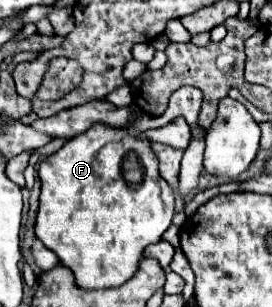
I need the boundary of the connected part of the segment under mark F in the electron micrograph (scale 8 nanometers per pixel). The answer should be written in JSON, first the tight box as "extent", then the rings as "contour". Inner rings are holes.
{"extent":[35,125,175,291],"contour":[[[93,125],[89,131],[69,139],[57,153],[43,159],[37,173],[41,179],[41,195],[35,219],[35,235],[59,257],[63,267],[73,271],[77,287],[85,291],[119,287],[129,281],[139,269],[145,247],[159,243],[161,235],[171,225],[175,213],[173,189],[165,183],[165,179],[159,177],[157,157],[149,149],[149,141],[133,139],[127,129]],[[129,171],[141,175],[139,183],[137,177],[131,181],[127,179]]]}

